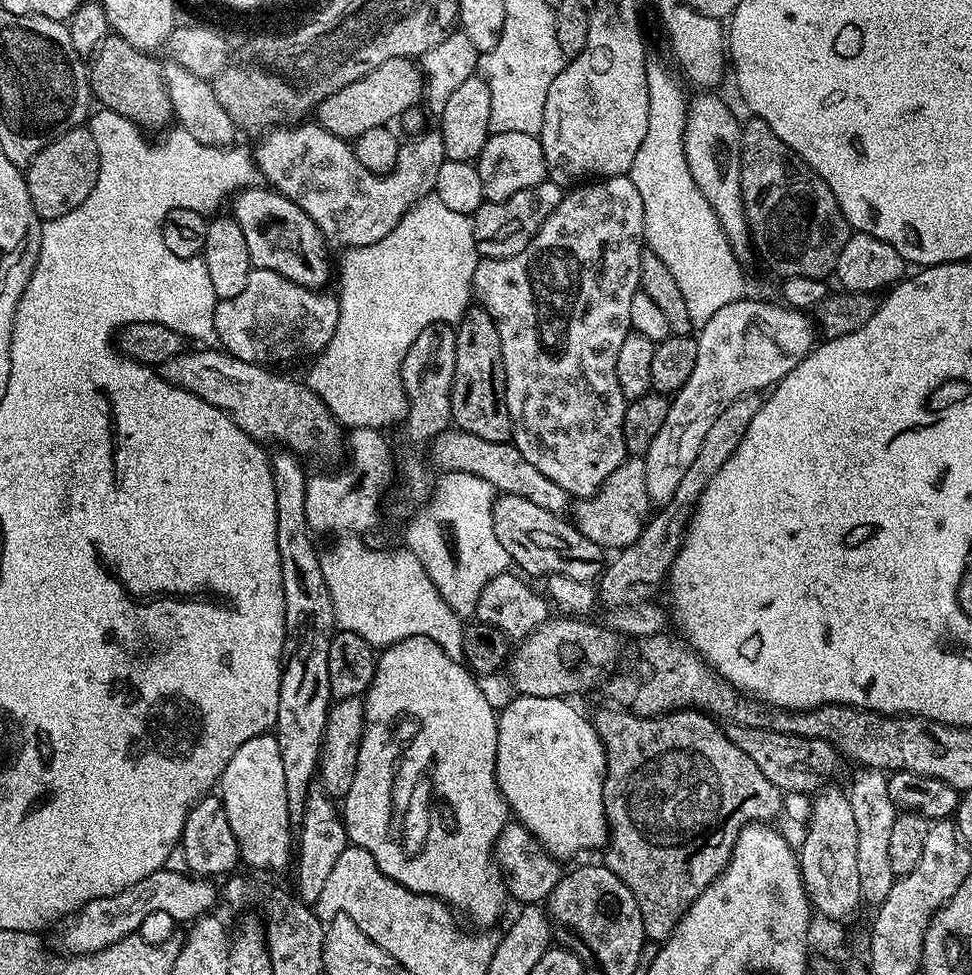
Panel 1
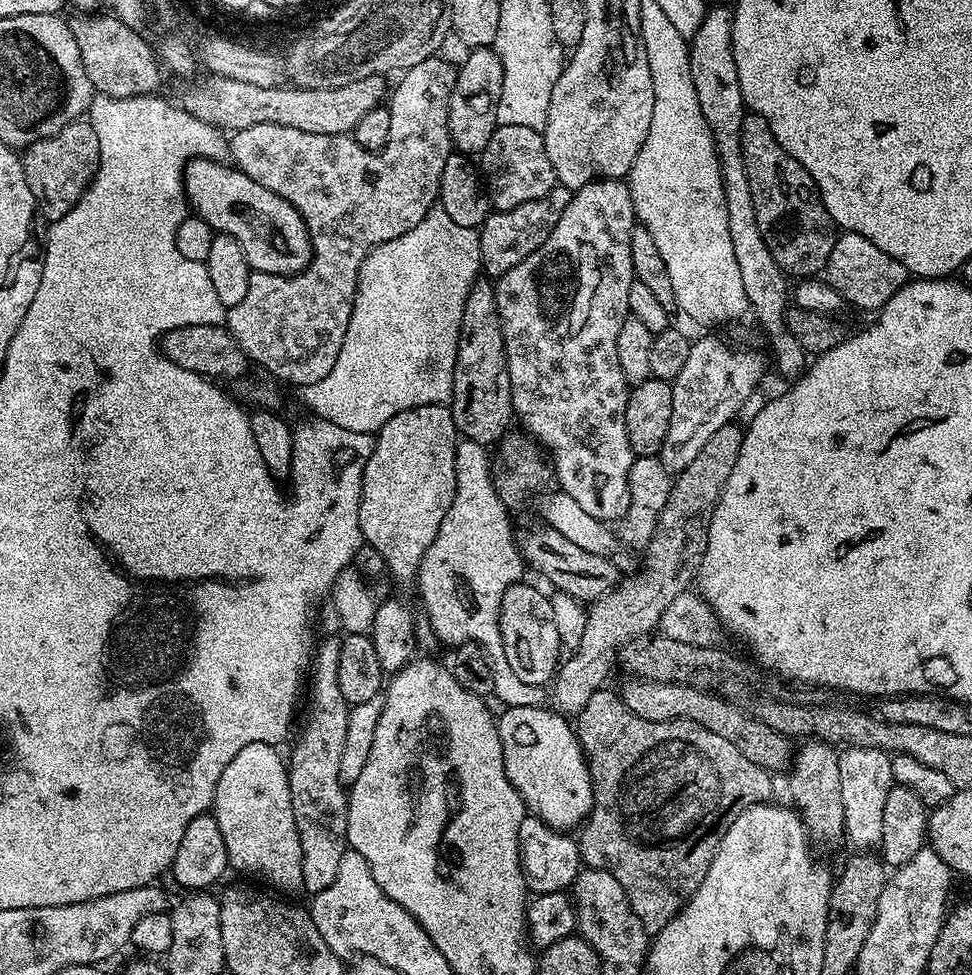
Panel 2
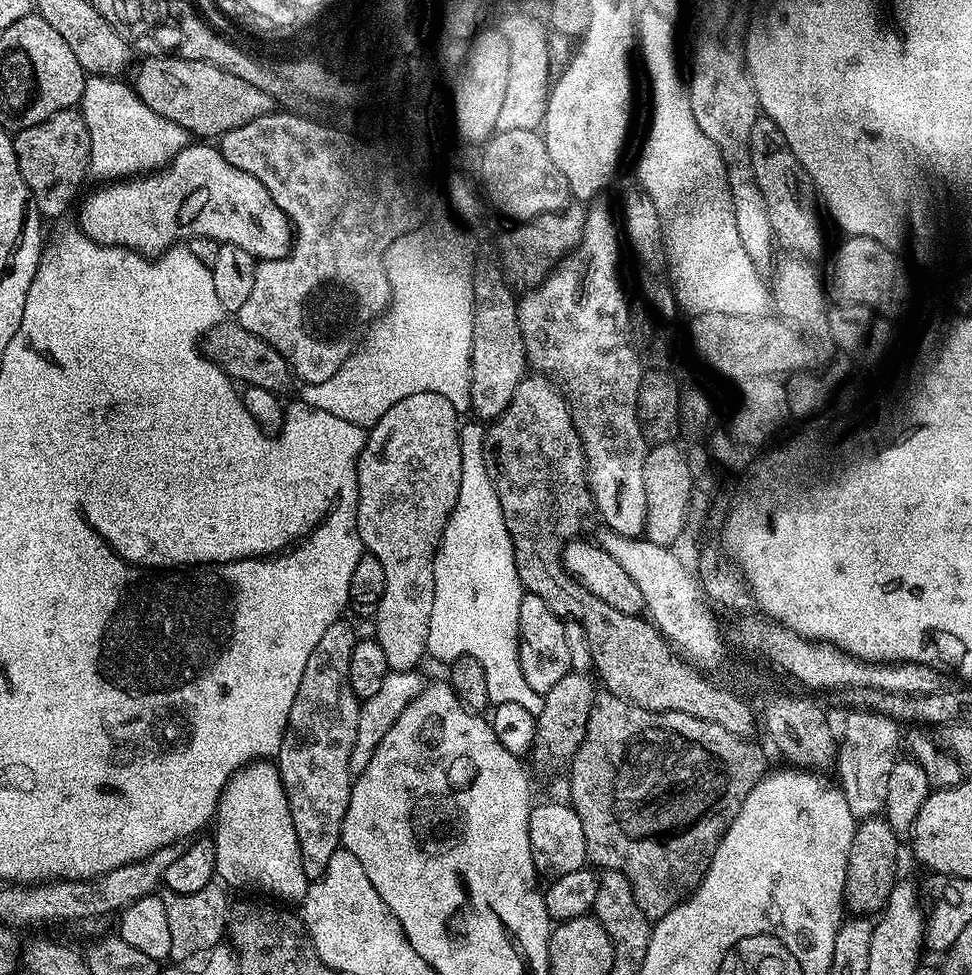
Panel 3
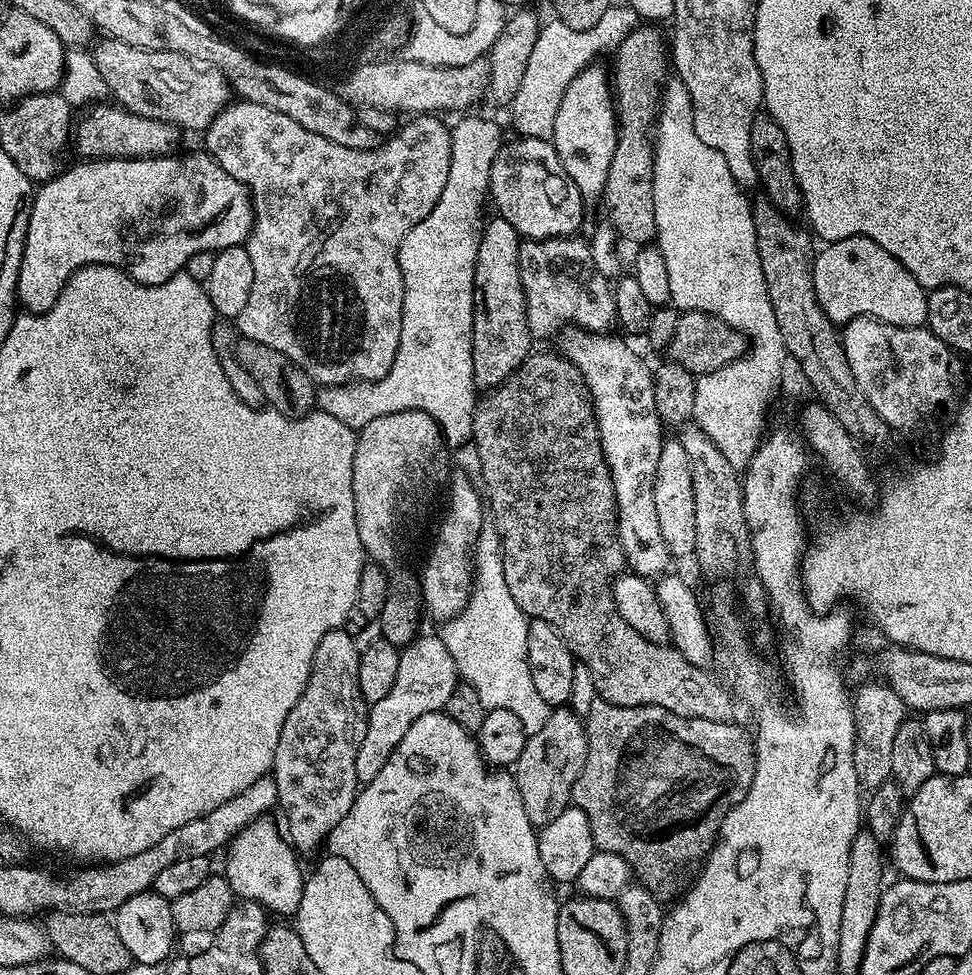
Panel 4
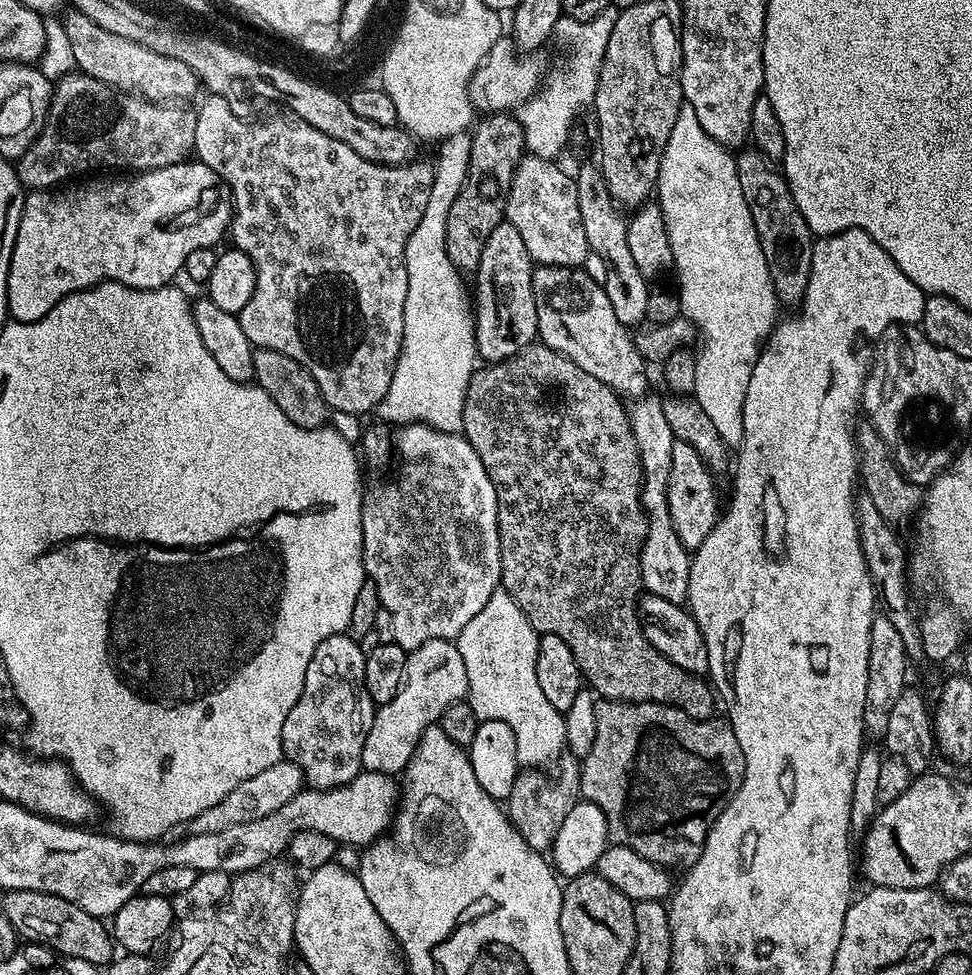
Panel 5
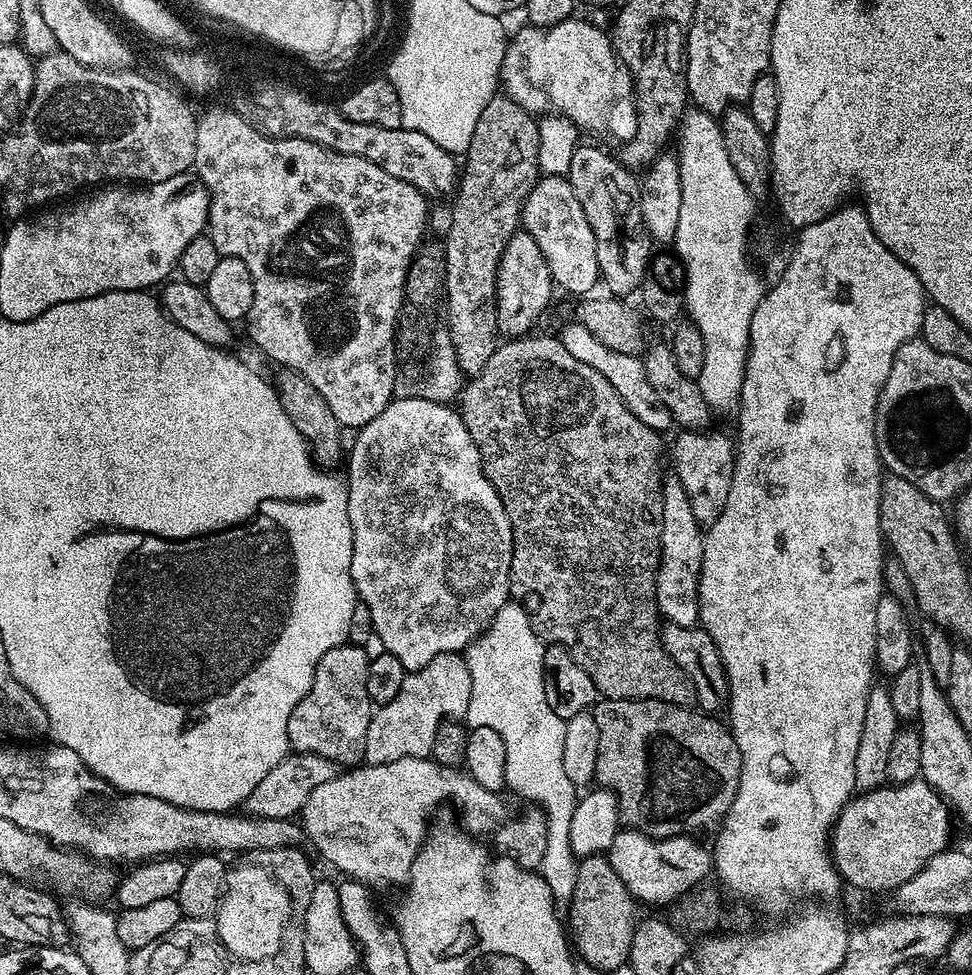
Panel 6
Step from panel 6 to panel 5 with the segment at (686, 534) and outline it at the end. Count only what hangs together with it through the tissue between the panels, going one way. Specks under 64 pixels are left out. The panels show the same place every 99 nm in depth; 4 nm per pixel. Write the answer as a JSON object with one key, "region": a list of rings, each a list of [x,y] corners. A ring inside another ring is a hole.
{"region":[[[645,394],[628,408],[632,422],[632,433],[640,451],[640,465],[644,467],[644,487],[640,490],[640,504],[648,515],[648,536],[640,551],[640,583],[649,596],[666,598],[666,602],[683,605],[688,599],[690,566],[692,558],[689,549],[682,546],[674,530],[674,522],[668,509],[668,483],[670,482],[670,454],[673,435],[661,397]]]}

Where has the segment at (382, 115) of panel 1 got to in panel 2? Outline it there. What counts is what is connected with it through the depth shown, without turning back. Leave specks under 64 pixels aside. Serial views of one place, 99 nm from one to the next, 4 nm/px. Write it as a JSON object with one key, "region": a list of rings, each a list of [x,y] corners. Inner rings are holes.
{"region":[[[213,75],[207,79],[198,81],[196,88],[186,89],[178,99],[179,107],[194,118],[226,132],[256,125],[280,125],[310,134],[349,135],[370,110],[385,101],[388,94],[387,79],[378,75],[330,88],[257,86]]]}

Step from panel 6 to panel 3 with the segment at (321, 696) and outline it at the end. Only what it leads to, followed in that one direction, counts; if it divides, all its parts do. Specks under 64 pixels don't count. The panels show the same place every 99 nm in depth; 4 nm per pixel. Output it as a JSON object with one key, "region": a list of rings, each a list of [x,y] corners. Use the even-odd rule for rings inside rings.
{"region":[[[342,618],[322,634],[321,641],[306,662],[298,694],[287,716],[282,746],[276,755],[276,765],[298,835],[303,870],[310,882],[326,872],[331,855],[341,847],[342,822],[352,793],[354,777],[349,770],[349,760],[358,730],[361,701],[349,684],[349,666],[357,639],[358,634]]]}

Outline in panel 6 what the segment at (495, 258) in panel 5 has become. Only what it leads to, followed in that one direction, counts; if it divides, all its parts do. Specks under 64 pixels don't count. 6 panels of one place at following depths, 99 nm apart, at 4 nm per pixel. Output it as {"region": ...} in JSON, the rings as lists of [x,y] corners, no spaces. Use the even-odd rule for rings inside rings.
{"region":[[[518,230],[506,242],[502,250],[500,265],[496,271],[496,331],[504,338],[527,336],[540,320],[540,315],[548,308],[552,300],[554,285],[550,266],[546,266],[546,258],[542,258],[542,250],[538,250],[538,242],[530,238],[530,234]]]}

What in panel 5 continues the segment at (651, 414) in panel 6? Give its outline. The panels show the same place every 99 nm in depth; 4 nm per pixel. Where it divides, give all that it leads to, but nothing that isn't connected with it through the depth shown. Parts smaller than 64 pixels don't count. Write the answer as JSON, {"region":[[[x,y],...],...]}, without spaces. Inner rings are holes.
{"region":[[[542,264],[532,269],[532,285],[538,310],[538,330],[536,335],[539,343],[550,350],[570,358],[586,374],[594,374],[598,382],[610,386],[612,391],[621,397],[639,398],[649,391],[648,368],[644,356],[636,348],[633,333],[618,318],[614,318],[614,306],[610,306],[610,298],[606,298],[606,290],[599,279],[587,280],[584,276],[576,276],[573,269],[559,268],[553,264]]]}

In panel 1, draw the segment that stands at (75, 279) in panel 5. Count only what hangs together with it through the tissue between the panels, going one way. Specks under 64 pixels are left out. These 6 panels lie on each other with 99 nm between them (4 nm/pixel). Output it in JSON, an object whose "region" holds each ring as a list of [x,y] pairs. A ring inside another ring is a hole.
{"region":[[[268,186],[237,192],[231,204],[230,215],[242,226],[253,268],[277,272],[282,278],[307,288],[320,290],[327,285],[324,283],[328,275],[334,272],[333,262],[328,261],[329,245],[316,223],[297,204]]]}

